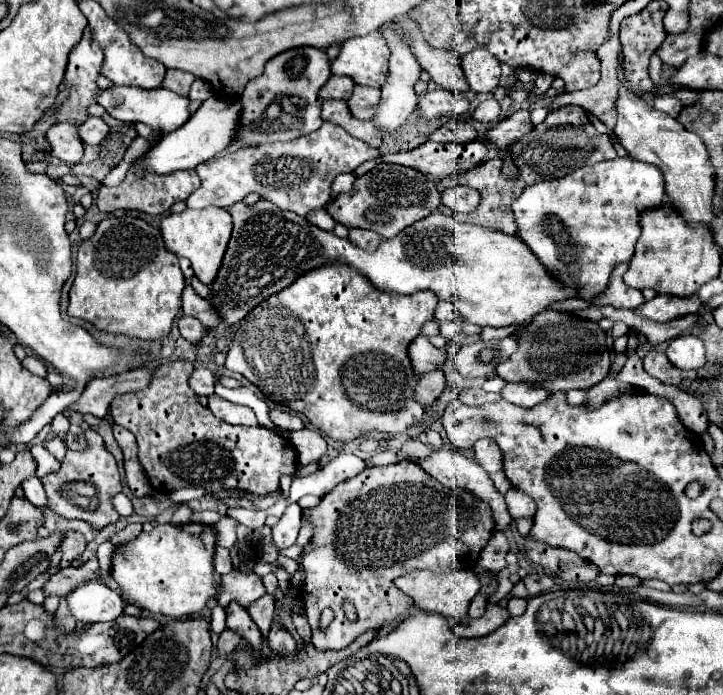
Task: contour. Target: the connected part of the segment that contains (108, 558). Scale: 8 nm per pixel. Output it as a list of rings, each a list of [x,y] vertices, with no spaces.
[[[110,541],[102,543],[98,547],[98,565],[100,565],[100,575],[110,575],[112,571],[112,553],[114,553],[114,545]]]

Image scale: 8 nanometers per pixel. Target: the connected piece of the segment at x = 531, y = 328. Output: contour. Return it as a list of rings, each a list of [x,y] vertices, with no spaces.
[[[542,311],[518,335],[518,351],[496,367],[498,377],[508,383],[540,385],[542,389],[556,393],[590,389],[610,373],[606,333],[598,327],[598,323],[572,317],[568,311]]]

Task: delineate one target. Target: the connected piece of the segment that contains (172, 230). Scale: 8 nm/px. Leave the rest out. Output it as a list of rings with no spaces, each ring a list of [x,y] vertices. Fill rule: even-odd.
[[[204,207],[204,209],[184,209],[182,213],[170,213],[160,223],[160,233],[164,237],[166,249],[176,253],[178,257],[186,257],[192,263],[194,275],[210,285],[220,269],[220,261],[224,257],[230,233],[232,233],[232,217],[226,209],[220,207]]]

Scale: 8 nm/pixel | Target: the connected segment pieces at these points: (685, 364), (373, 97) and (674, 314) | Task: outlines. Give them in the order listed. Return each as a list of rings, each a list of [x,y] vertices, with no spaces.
[[[680,335],[666,347],[666,357],[680,369],[700,369],[704,359],[704,343],[696,335]]]
[[[356,85],[352,97],[348,99],[348,109],[356,119],[372,119],[378,101],[380,101],[380,89]]]
[[[658,293],[654,299],[646,301],[640,309],[636,309],[636,313],[652,321],[670,321],[696,313],[700,307],[702,303],[698,295],[688,297],[688,301],[680,301],[680,297],[664,297],[664,293]]]

